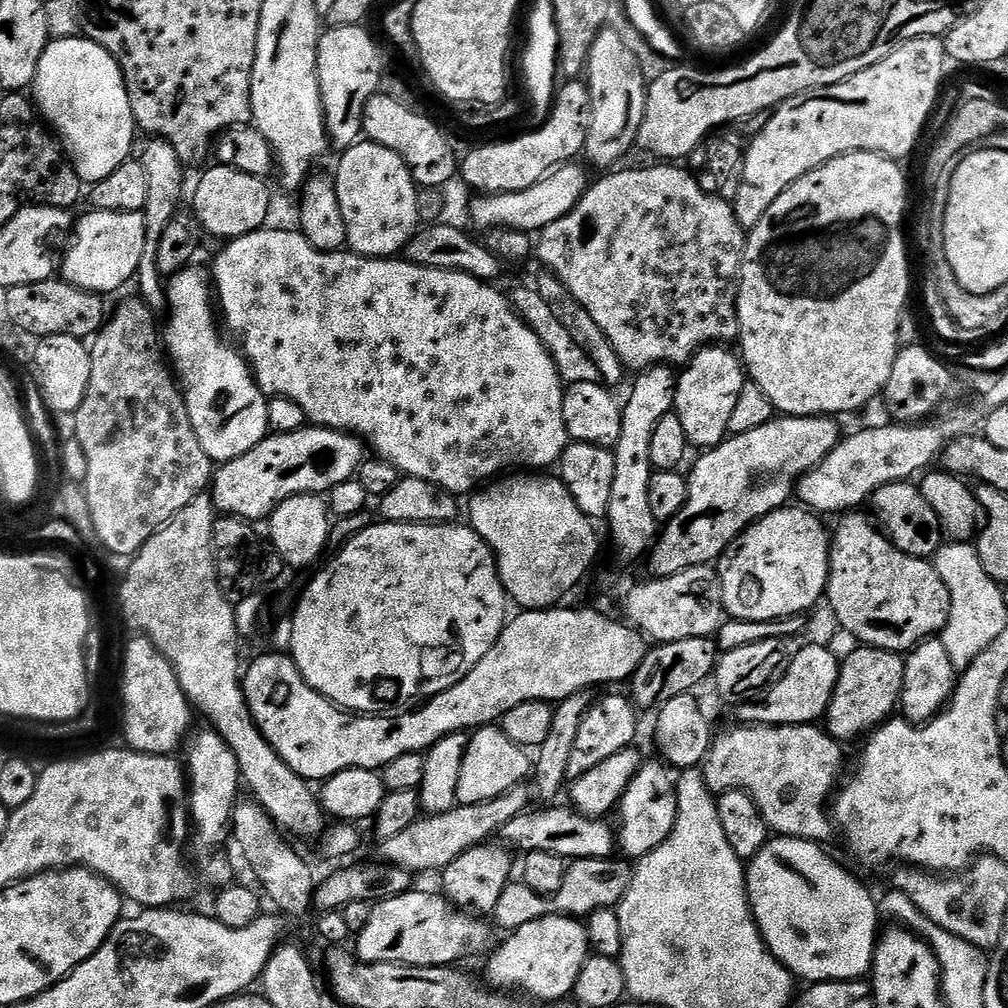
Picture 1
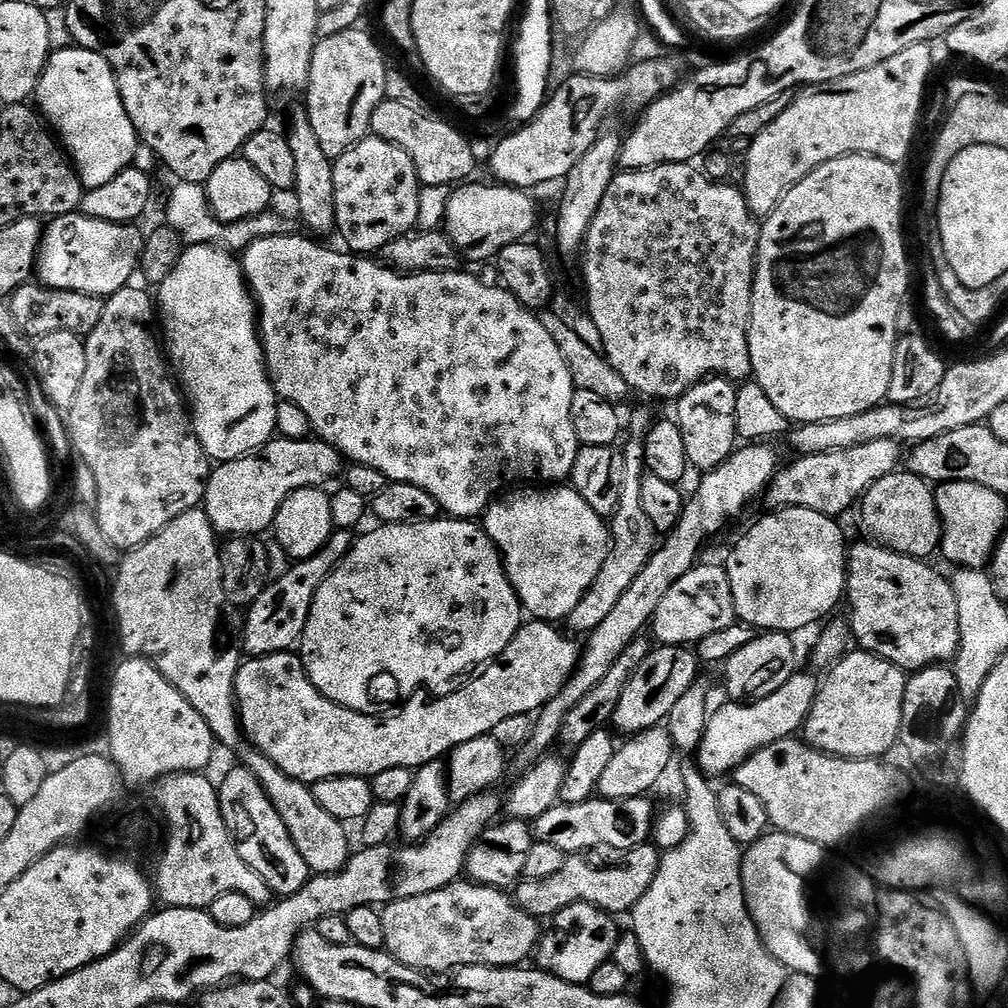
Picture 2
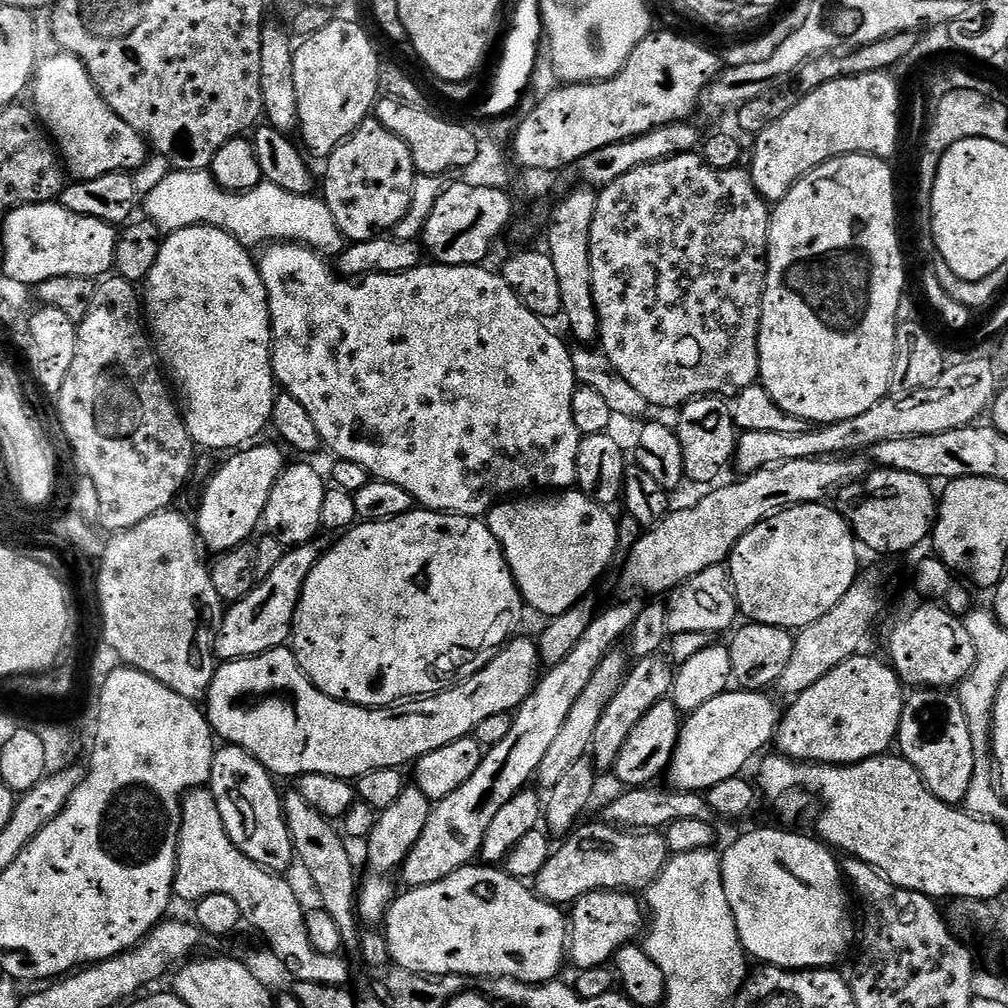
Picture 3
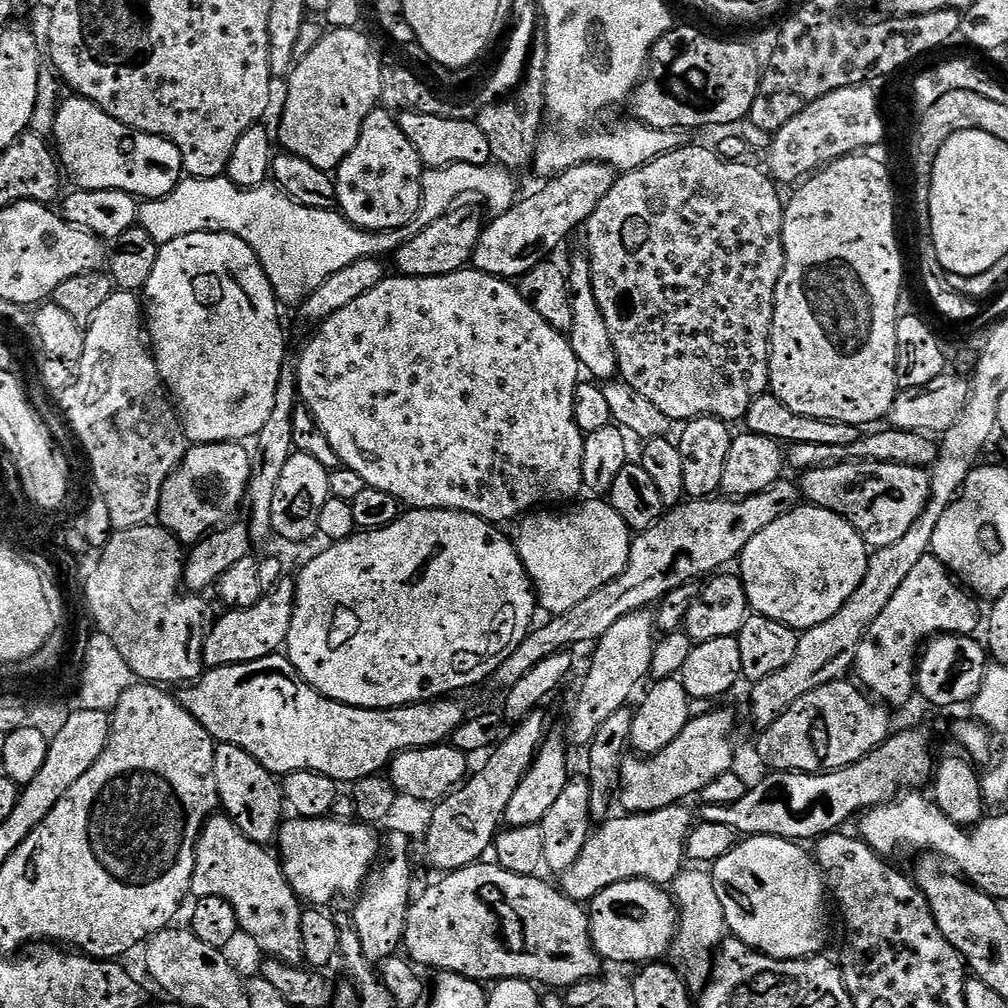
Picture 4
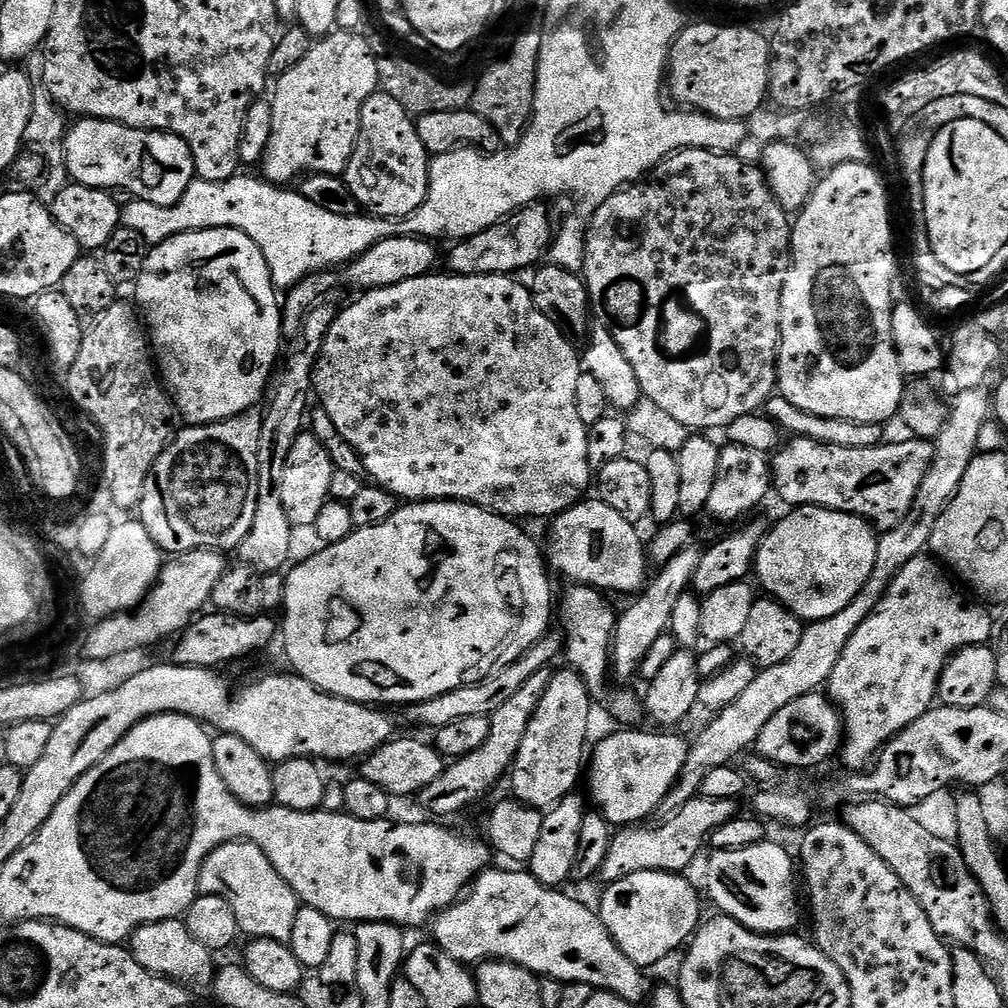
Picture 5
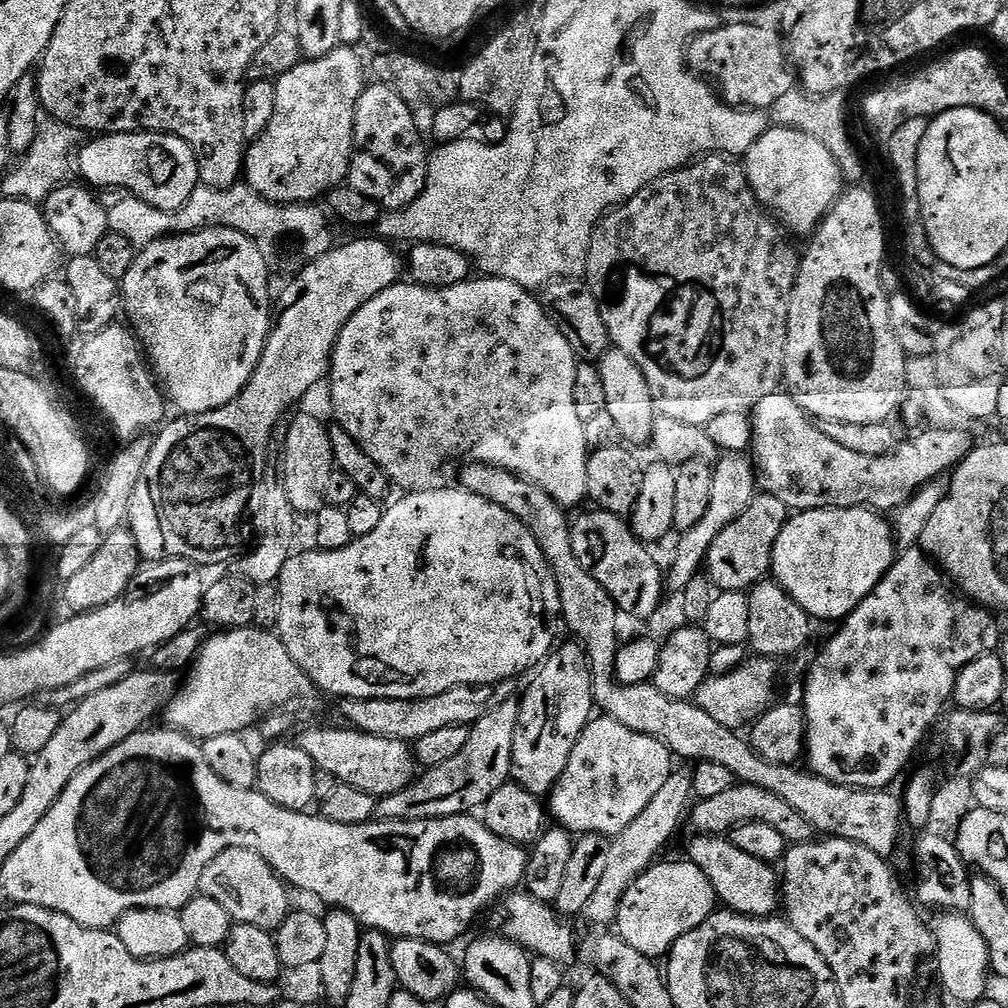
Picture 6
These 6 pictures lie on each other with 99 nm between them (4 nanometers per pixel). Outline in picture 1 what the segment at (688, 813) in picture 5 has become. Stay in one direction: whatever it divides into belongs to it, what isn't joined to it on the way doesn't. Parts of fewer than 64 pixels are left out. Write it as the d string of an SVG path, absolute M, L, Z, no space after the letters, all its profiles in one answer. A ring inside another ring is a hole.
M609 858L606 860L573 860L568 864L568 873L562 886L553 896L543 896L523 882L509 882L506 890L502 890L502 898L498 898L498 906L494 913L497 929L505 928L511 934L530 922L538 922L538 918L547 916L574 916L587 918L603 908L615 909L632 885L634 868L627 859Z

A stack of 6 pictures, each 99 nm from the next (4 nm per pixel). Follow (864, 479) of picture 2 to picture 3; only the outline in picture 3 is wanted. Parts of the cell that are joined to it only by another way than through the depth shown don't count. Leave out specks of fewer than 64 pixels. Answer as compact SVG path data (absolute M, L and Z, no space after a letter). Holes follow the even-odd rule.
M856 456L853 458L817 458L800 459L794 462L779 464L774 468L767 468L754 475L743 477L734 484L728 484L711 489L704 498L690 508L680 508L669 511L668 515L654 528L647 529L640 540L631 545L627 551L628 562L624 566L624 573L620 576L620 584L629 592L629 597L636 598L639 592L645 592L648 598L660 598L660 595L671 594L684 581L696 577L702 571L723 565L731 556L734 546L742 537L770 517L784 512L796 505L821 503L830 492L839 491L846 484L855 483L865 478L870 471L867 459Z

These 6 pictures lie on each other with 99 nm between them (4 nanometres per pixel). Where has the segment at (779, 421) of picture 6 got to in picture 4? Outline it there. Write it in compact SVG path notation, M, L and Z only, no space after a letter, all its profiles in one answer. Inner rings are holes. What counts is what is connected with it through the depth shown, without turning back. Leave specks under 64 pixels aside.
M855 460L828 468L810 468L803 476L804 481L798 484L803 499L809 505L825 508L849 520L872 550L890 546L905 536L906 530L918 522L932 494L932 477L925 469L894 462Z

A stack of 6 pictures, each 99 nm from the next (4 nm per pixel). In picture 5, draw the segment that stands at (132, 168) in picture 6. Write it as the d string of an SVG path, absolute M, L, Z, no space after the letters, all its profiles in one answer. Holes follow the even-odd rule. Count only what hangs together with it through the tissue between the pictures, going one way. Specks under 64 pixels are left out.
M80 118L76 125L69 127L64 134L64 156L68 175L75 183L85 184L91 188L117 190L121 188L129 192L129 197L146 202L154 202L154 206L174 206L186 194L186 190L197 179L194 158L190 154L190 146L169 132L150 132L143 128L127 128L125 124L115 124L109 120L90 120Z

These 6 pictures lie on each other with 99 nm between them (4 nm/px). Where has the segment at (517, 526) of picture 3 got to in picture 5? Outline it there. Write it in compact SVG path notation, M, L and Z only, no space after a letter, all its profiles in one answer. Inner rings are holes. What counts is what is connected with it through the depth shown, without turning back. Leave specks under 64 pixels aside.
M585 498L576 504L572 508L567 508L565 512L560 513L559 516L555 517L551 521L552 524L552 560L550 556L550 568L553 573L565 572L569 576L569 581L572 584L588 584L591 588L599 588L605 593L613 594L612 592L634 592L633 594L639 593L641 589L645 587L646 581L649 579L650 573L648 574L648 568L650 569L650 560L646 555L646 544L640 541L640 536L637 525L631 524L626 518L622 518L622 514L618 514L618 510L610 510L610 506L606 506L604 501L599 498Z

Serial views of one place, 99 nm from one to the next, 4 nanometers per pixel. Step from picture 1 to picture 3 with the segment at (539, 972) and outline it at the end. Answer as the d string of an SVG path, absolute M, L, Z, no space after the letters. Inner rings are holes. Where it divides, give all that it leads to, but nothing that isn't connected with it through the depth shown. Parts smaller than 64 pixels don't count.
M627 891L618 892L591 892L577 900L570 908L570 960L577 964L577 969L603 968L615 957L620 948L629 942L635 941L635 936L645 931L646 912L636 901L635 895Z

